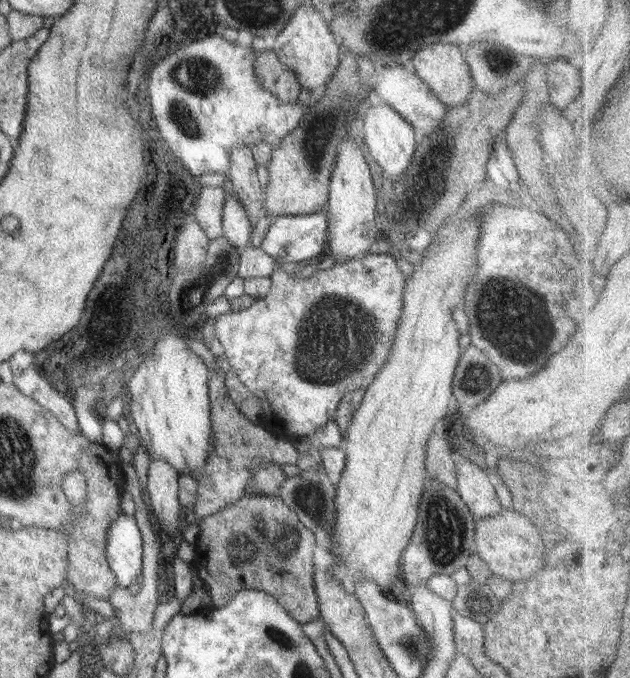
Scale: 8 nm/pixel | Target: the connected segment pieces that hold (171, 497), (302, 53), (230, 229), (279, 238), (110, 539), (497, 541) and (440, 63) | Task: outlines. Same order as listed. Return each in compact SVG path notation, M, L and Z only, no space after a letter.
M151 460L146 486L146 492L148 492L148 498L150 498L149 509L151 509L154 516L156 516L156 520L158 520L158 524L160 524L160 534L165 536L176 536L176 532L184 526L180 521L183 505L178 501L178 488L179 473L175 472L171 464L168 464L165 460Z
M308 2L294 11L290 21L276 35L275 42L273 50L280 62L296 73L301 88L311 91L322 84L326 85L339 65L340 43L333 35L328 20Z
M233 192L226 193L222 210L223 233L228 243L238 250L250 246L253 224L244 205Z
M326 207L315 214L300 214L298 216L282 216L275 218L268 228L261 250L270 254L278 263L315 261L326 243L328 234L328 214Z
M121 512L115 521L110 523L106 535L105 555L109 567L114 573L116 582L121 587L127 588L132 584L136 576L142 570L142 553L143 553L143 538L141 537L141 530L137 525L137 520L134 516L127 516Z
M502 509L498 515L476 520L474 552L487 564L493 574L503 576L509 581L532 578L538 570L542 570L542 544L538 528L528 517L524 517L511 509Z
M438 42L421 48L413 57L414 72L430 90L449 108L462 106L475 90L469 66L464 62L464 52L456 44Z

